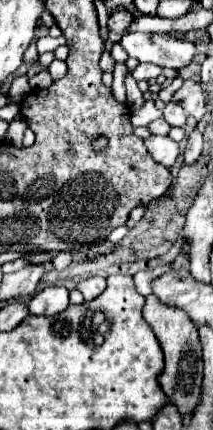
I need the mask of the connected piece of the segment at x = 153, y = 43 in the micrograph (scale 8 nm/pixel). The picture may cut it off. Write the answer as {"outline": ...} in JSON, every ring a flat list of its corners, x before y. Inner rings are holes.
{"outline":[[130,32,120,42,128,56,140,62,152,62,156,66,166,66,180,70,188,66,196,54,196,48,188,40,178,40,168,34,142,34]]}

